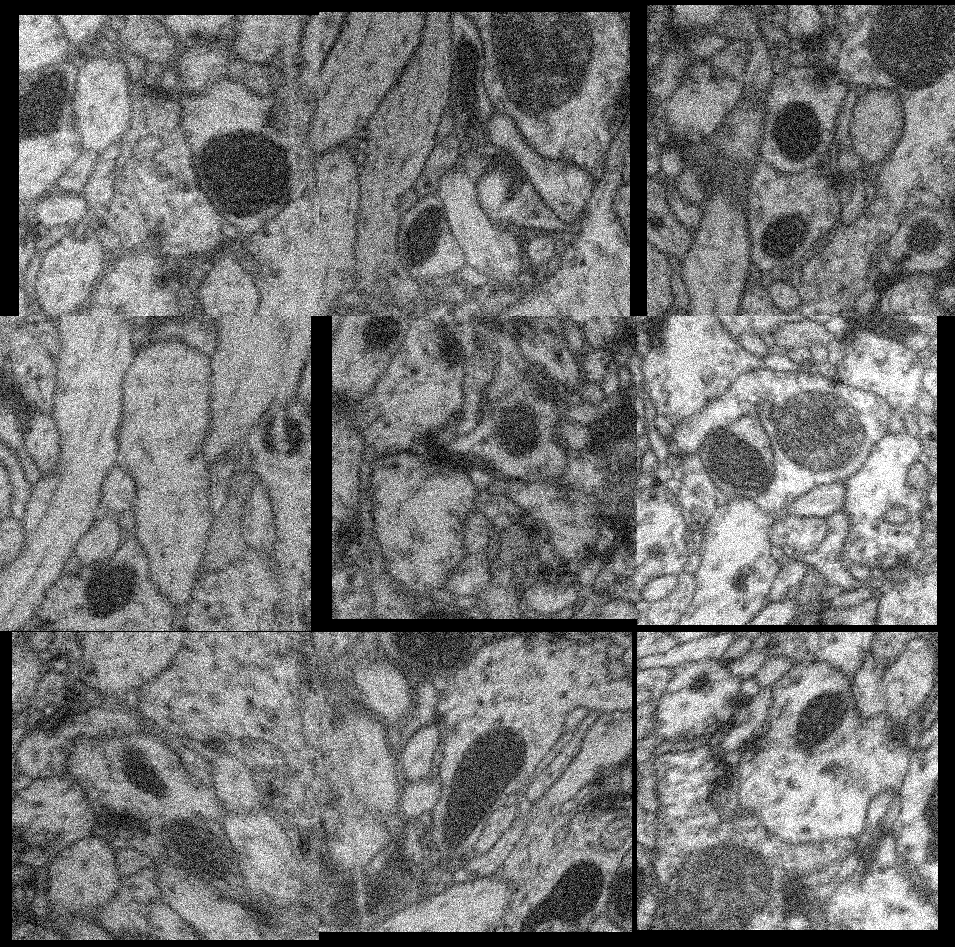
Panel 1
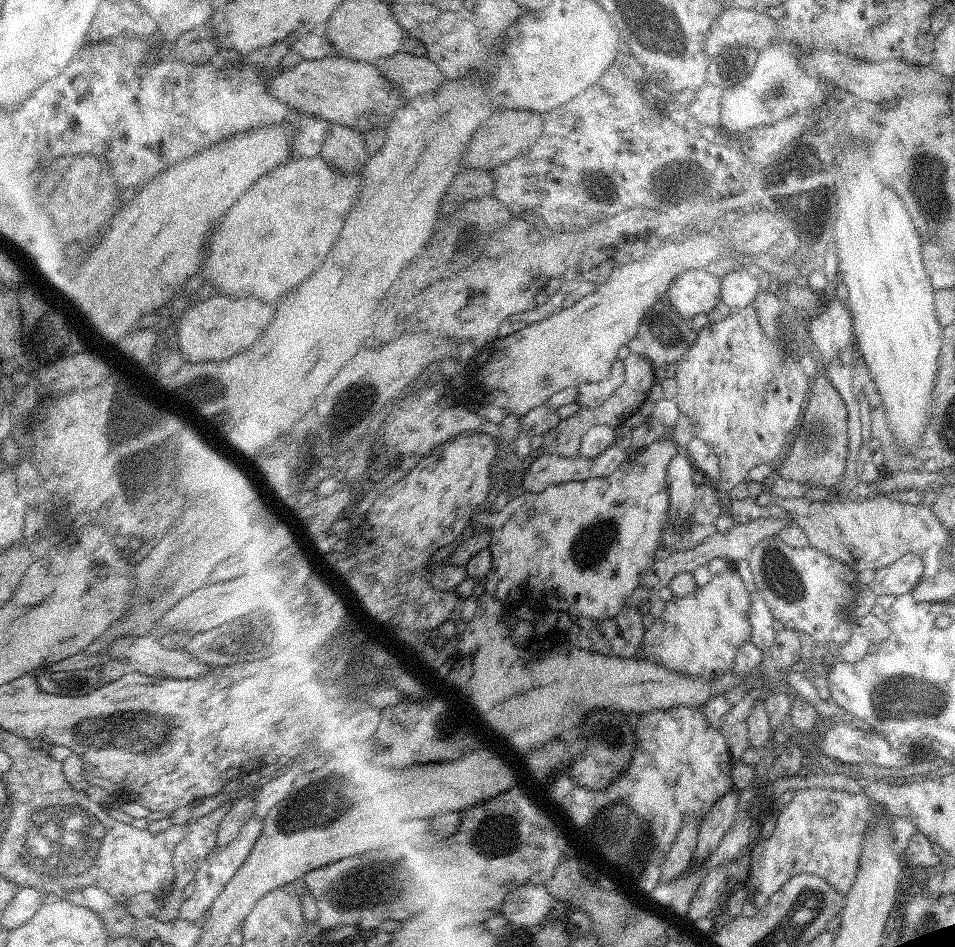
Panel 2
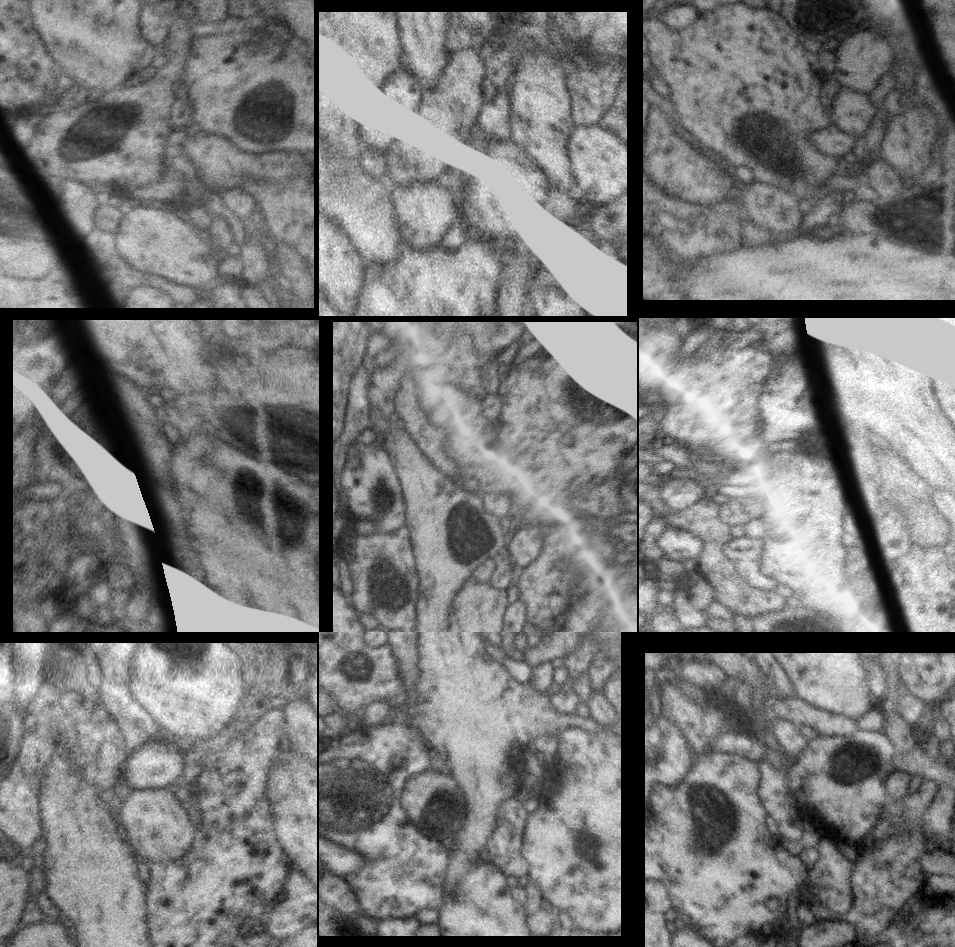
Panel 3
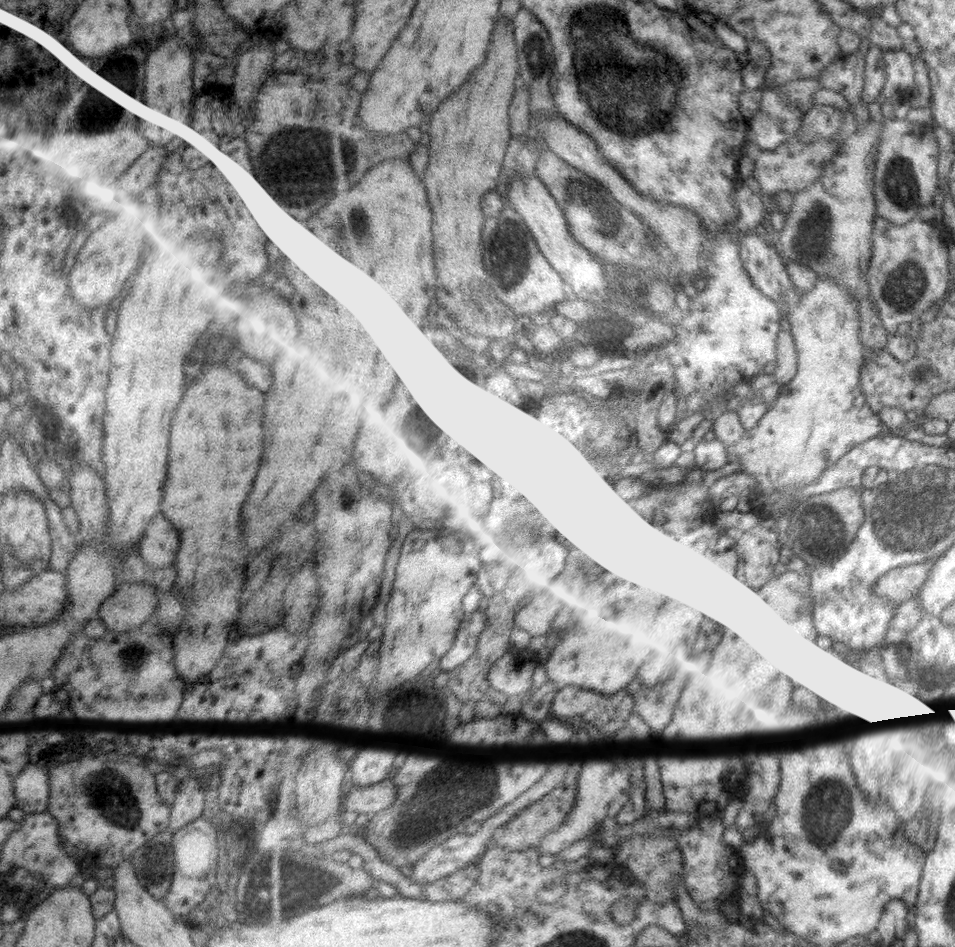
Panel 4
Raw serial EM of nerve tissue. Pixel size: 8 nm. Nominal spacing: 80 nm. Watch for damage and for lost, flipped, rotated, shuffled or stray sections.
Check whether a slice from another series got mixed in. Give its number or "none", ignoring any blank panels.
none

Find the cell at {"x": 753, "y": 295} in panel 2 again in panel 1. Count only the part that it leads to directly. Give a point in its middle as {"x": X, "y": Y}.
{"x": 417, "y": 759}

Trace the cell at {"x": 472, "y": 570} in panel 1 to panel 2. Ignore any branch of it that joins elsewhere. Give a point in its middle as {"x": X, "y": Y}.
{"x": 593, "y": 395}

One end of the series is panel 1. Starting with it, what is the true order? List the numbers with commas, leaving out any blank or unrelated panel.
1, 4, 3, 2

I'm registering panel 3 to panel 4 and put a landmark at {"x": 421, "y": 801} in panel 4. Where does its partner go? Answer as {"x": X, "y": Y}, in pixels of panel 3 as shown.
{"x": 795, "y": 146}

